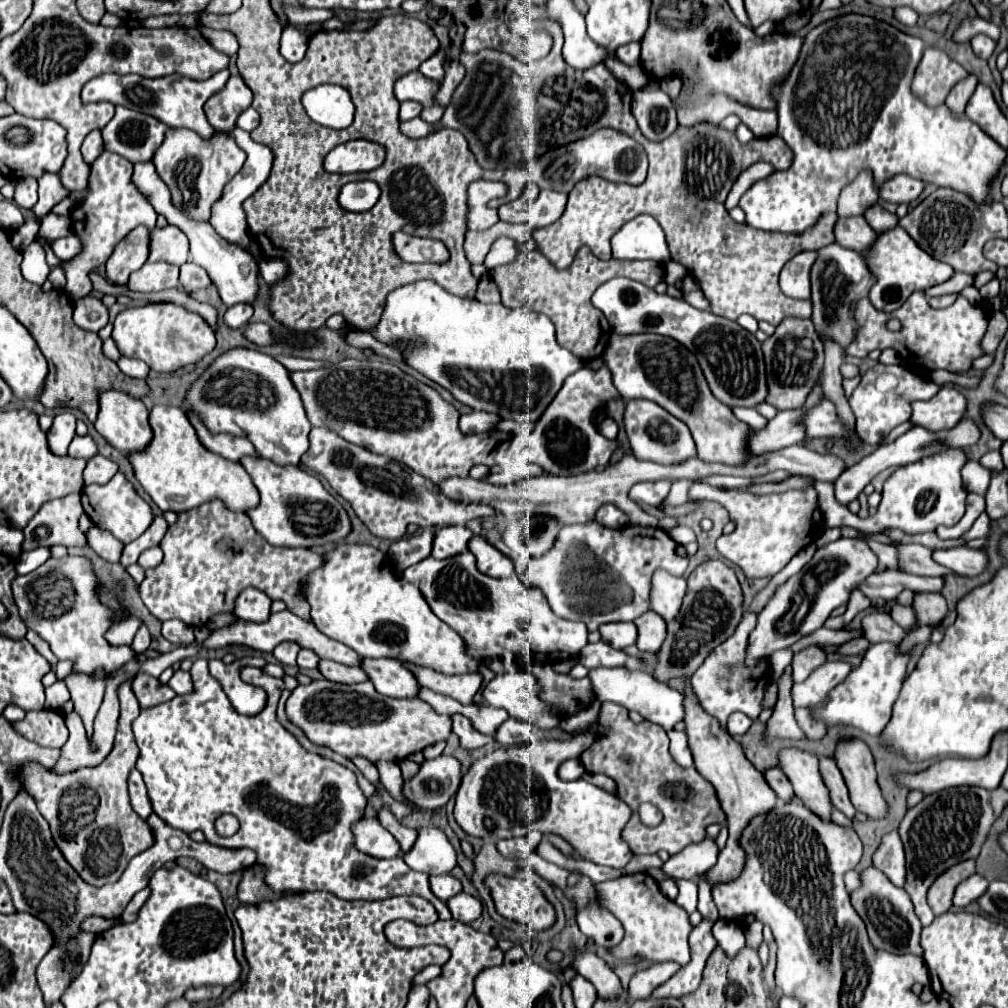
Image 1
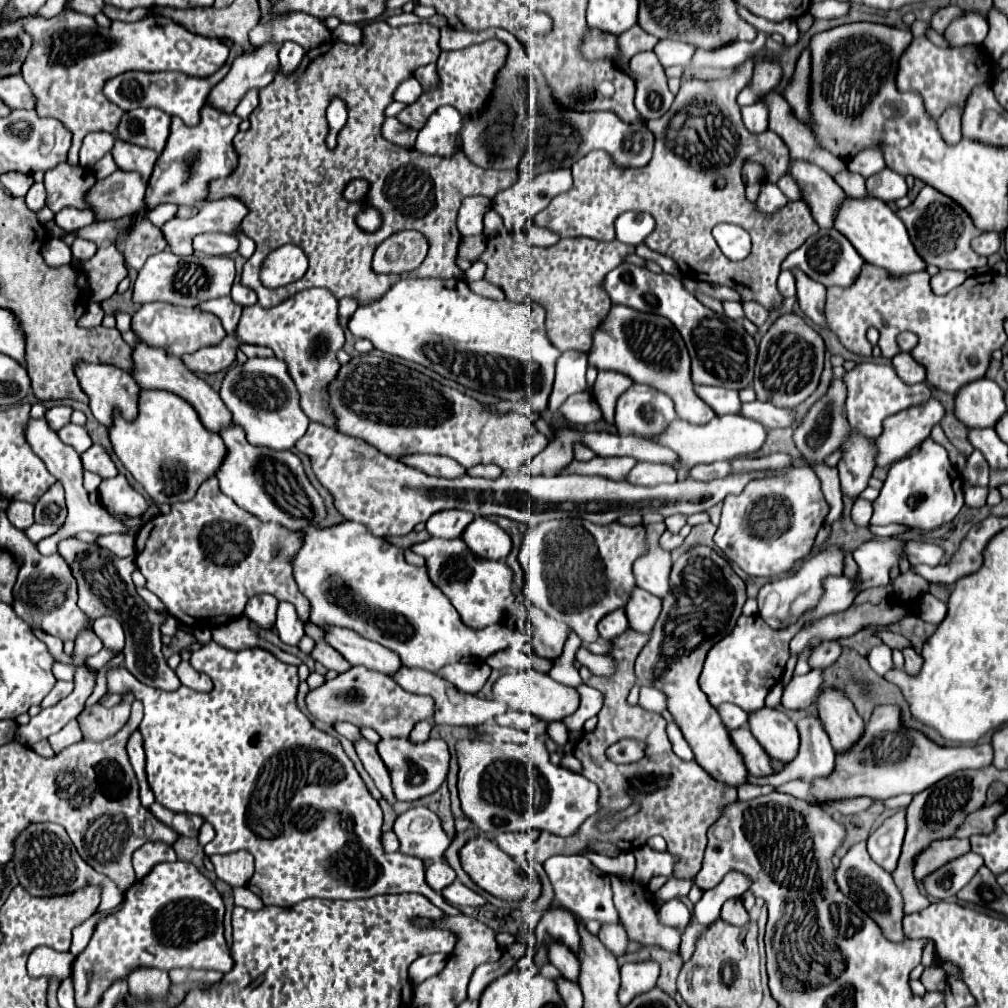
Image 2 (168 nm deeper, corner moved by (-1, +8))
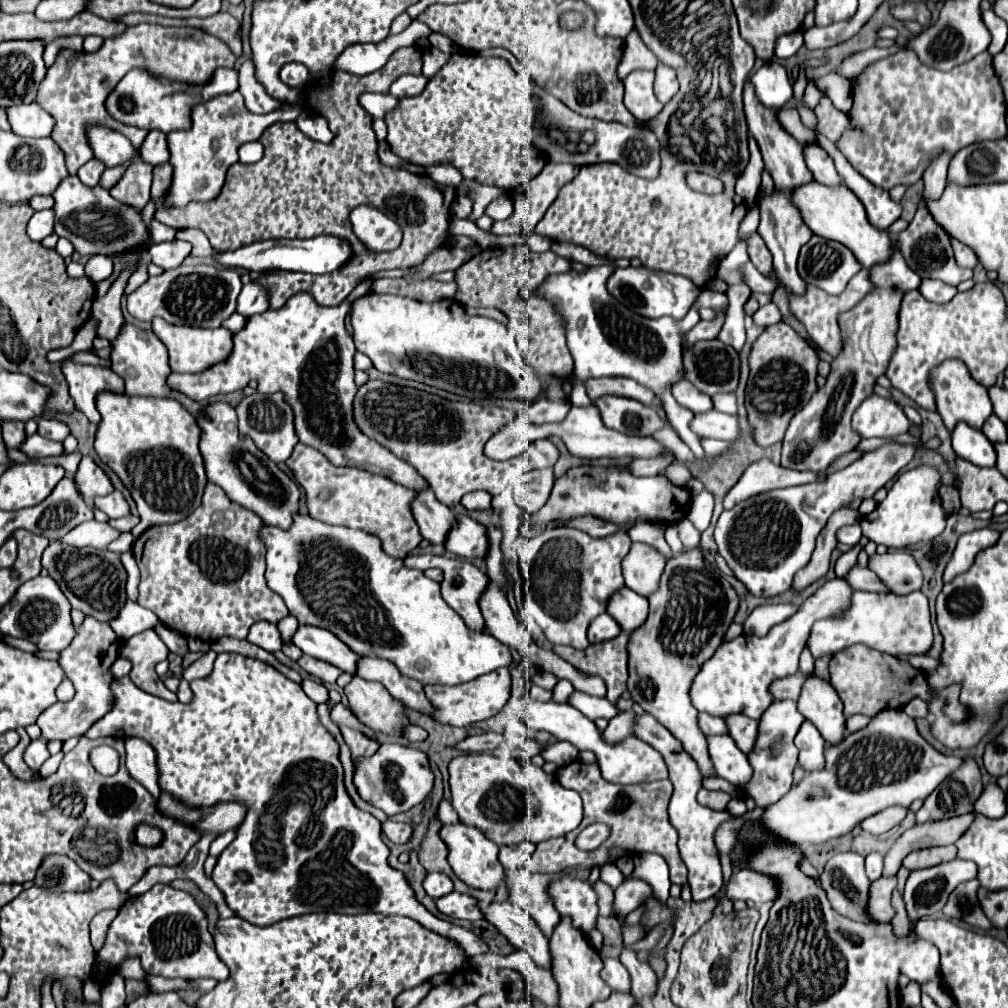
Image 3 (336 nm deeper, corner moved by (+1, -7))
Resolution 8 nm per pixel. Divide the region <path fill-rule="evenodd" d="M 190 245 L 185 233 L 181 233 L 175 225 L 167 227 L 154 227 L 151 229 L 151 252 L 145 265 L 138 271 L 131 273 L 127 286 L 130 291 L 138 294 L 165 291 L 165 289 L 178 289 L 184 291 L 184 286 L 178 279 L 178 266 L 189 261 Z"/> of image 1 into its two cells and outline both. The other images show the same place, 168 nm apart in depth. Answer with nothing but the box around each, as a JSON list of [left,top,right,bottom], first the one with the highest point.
[[147,225,189,266],[127,262,184,294]]

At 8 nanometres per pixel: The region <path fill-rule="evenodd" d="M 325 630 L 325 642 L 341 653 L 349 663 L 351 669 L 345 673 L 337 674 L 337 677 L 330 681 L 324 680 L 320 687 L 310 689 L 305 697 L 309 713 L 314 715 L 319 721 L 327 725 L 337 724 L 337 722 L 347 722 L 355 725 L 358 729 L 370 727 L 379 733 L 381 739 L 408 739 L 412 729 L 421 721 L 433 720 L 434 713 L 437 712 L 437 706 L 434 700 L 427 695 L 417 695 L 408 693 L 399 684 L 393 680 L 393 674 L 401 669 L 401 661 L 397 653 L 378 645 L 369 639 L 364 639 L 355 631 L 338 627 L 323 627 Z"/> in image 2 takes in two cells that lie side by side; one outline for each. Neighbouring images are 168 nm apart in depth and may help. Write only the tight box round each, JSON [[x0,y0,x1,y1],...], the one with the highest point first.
[[323,626,402,678],[305,666,437,739]]

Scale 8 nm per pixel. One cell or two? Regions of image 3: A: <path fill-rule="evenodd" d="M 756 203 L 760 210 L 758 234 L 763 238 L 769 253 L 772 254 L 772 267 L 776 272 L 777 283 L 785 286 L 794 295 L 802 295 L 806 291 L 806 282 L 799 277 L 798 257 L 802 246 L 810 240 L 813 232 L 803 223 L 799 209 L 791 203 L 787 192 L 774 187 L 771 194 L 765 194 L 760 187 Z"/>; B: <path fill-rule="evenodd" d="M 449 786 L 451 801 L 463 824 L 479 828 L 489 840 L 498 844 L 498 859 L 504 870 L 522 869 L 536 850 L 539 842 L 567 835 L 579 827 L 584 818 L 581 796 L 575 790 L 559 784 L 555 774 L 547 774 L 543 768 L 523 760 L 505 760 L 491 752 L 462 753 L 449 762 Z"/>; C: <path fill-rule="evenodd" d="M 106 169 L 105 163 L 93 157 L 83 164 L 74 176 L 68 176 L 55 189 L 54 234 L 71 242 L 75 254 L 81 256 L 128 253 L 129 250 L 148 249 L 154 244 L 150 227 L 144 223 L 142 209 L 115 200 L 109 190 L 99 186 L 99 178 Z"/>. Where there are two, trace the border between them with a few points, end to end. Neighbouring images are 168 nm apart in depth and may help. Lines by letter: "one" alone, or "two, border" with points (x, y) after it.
A: one
B: two, border (535, 845), (531, 841), (523, 840), (516, 844), (500, 846)
C: two, border (75, 175), (86, 185), (91, 187), (97, 185)

